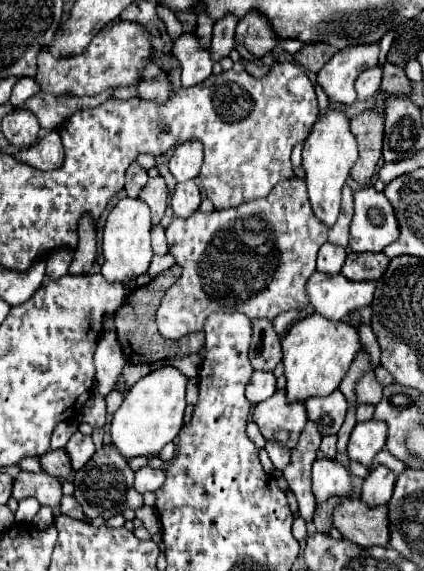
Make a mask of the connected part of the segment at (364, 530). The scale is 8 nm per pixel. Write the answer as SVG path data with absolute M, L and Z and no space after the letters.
M343 499L333 509L333 525L343 539L359 547L389 543L387 505L371 509L361 499Z

